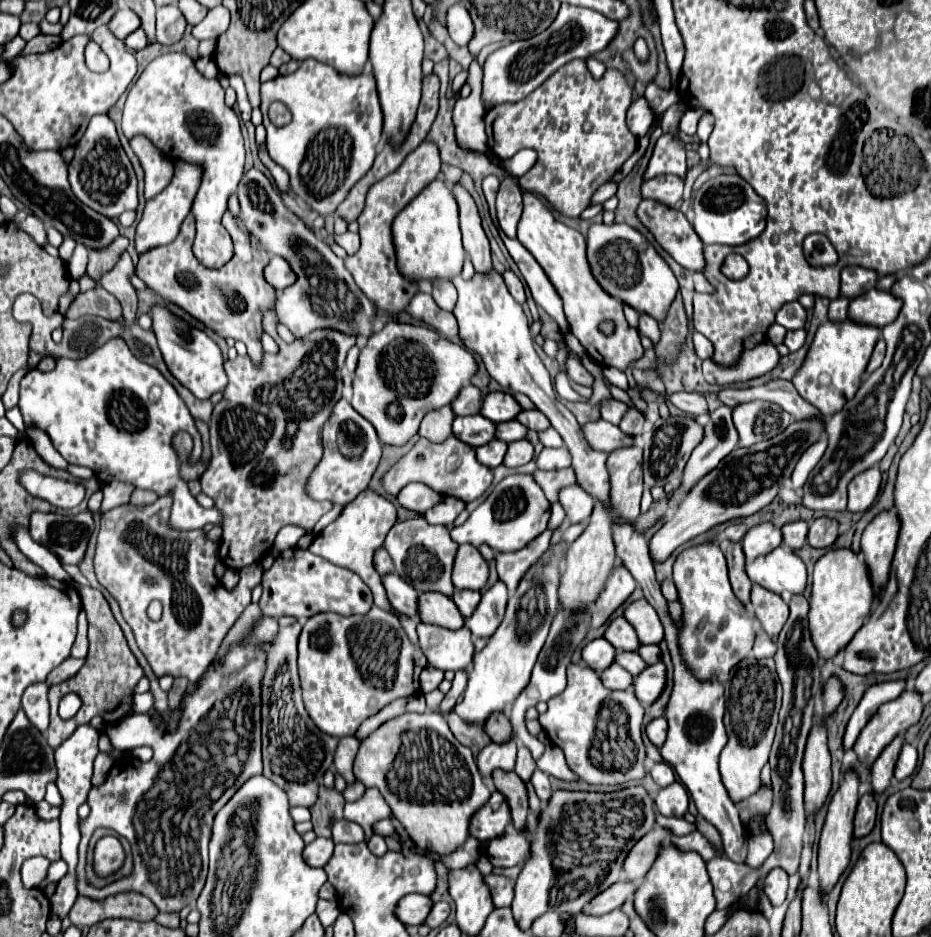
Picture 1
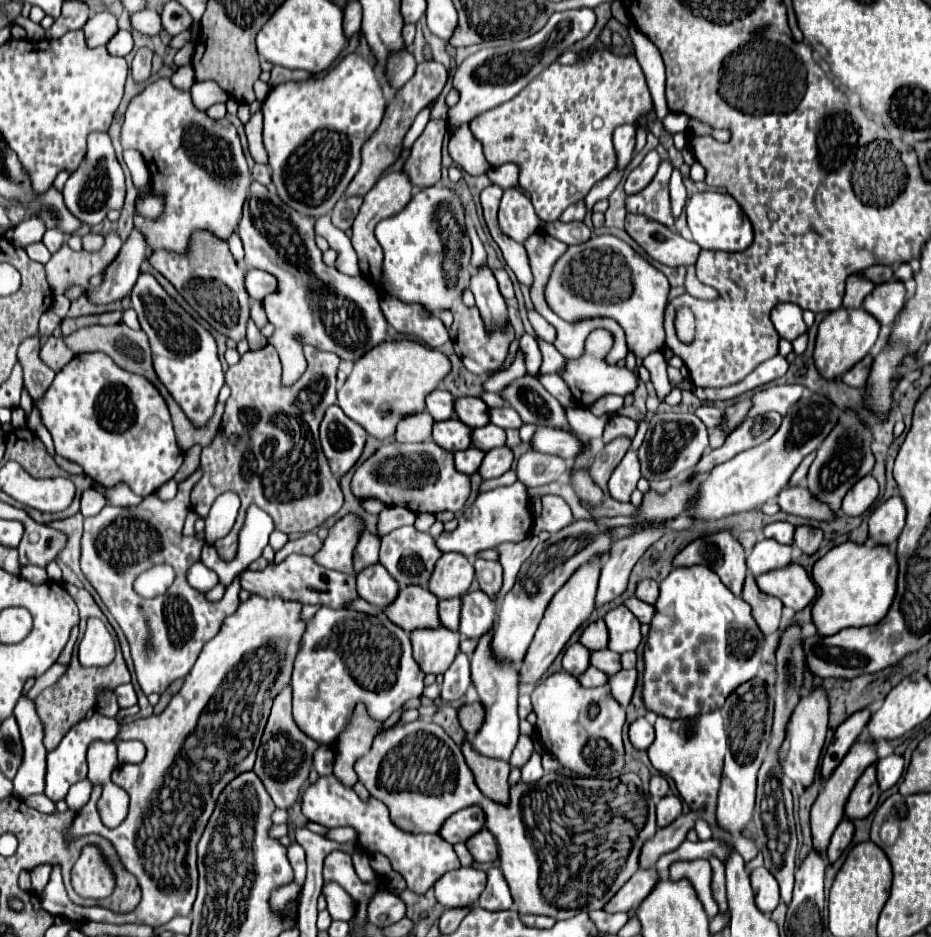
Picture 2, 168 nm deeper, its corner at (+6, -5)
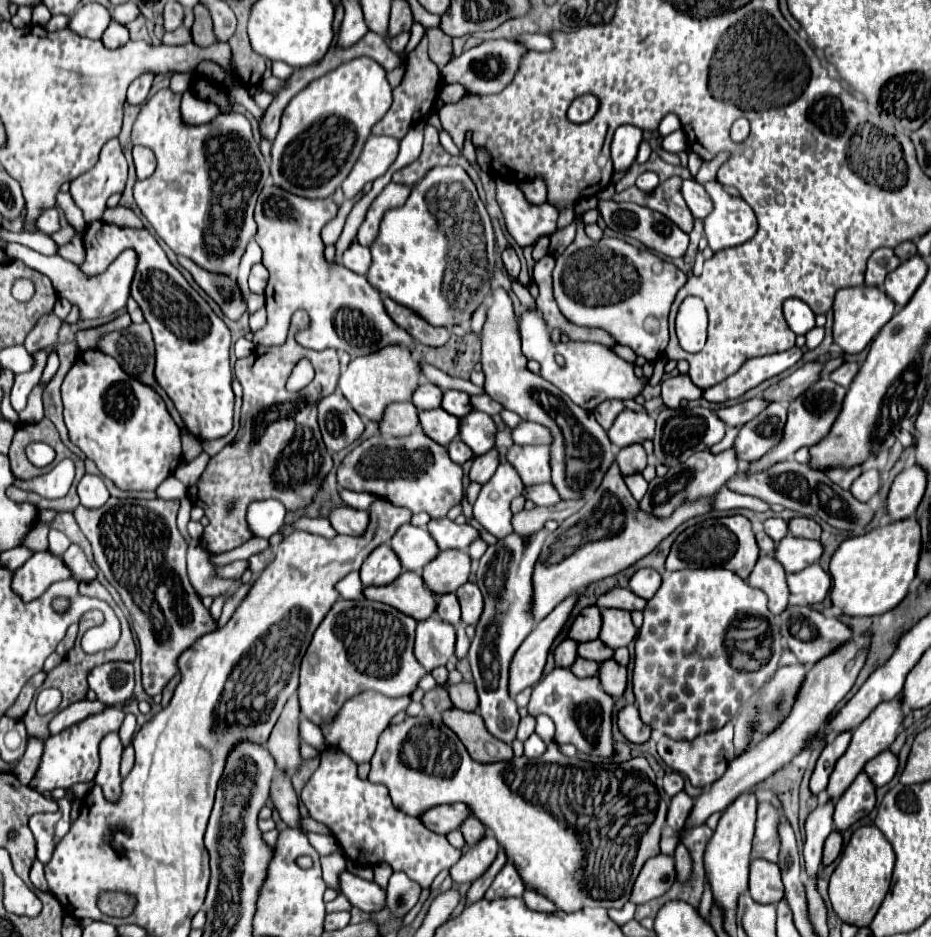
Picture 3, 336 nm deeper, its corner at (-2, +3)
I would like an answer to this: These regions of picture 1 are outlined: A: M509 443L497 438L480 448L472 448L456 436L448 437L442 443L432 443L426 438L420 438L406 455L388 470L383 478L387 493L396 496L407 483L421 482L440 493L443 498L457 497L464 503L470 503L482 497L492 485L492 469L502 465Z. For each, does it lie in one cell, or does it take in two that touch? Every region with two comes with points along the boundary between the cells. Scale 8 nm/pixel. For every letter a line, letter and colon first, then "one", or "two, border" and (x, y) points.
A: two, border (476, 448), (475, 455), (477, 458), (491, 469)

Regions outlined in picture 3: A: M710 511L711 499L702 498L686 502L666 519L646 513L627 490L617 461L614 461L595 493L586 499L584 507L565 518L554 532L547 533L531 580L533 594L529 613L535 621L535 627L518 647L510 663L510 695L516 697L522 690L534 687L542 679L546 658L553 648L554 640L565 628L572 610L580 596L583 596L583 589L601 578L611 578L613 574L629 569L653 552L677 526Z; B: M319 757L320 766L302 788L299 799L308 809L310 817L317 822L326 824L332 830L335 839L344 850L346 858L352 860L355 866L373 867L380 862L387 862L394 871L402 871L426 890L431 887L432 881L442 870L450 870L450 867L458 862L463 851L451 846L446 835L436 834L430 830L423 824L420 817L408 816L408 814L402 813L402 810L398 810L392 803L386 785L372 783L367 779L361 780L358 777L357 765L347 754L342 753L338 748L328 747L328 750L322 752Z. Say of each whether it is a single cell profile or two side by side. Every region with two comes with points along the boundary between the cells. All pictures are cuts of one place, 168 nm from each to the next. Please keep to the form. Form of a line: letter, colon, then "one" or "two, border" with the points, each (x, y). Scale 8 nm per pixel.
A: two, border (582, 591), (573, 591), (567, 595), (543, 618), (535, 623)
B: one

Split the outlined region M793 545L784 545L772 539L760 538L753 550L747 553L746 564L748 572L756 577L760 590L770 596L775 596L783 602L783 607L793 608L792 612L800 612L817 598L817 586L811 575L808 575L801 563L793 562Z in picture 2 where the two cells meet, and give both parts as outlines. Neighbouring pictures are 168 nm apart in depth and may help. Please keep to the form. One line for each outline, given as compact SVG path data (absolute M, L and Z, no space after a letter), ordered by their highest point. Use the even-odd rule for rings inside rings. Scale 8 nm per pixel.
M760 538L753 550L746 554L748 572L758 577L770 571L785 569L793 561L793 549L793 545Z
M792 561L785 569L759 575L756 583L765 594L779 598L785 609L790 606L797 613L817 598L817 586L806 571L800 562Z

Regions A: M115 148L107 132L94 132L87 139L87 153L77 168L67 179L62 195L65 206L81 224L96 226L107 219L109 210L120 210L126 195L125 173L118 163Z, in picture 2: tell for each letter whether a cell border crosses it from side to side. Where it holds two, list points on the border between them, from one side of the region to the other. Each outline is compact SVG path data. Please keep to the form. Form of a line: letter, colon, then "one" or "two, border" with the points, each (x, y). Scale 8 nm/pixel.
A: one

